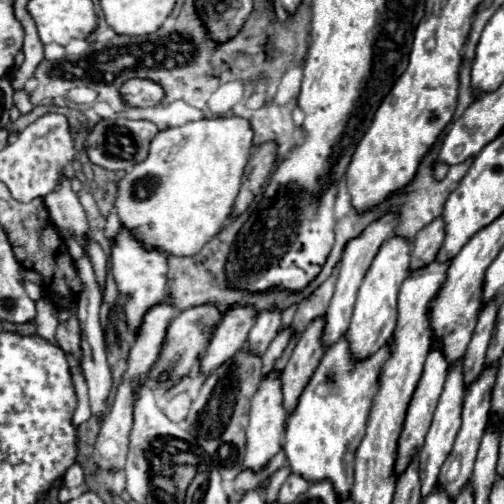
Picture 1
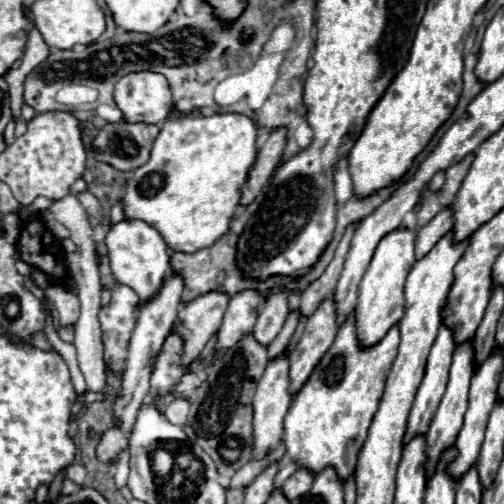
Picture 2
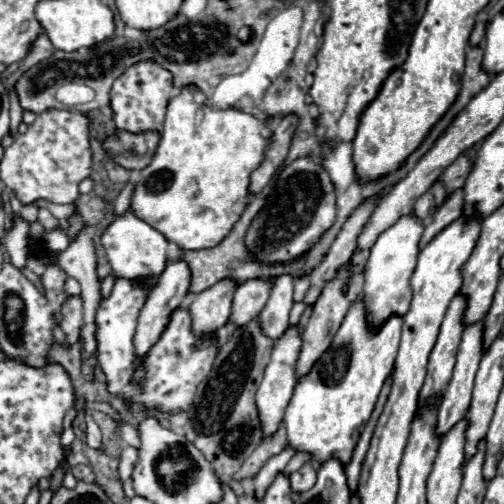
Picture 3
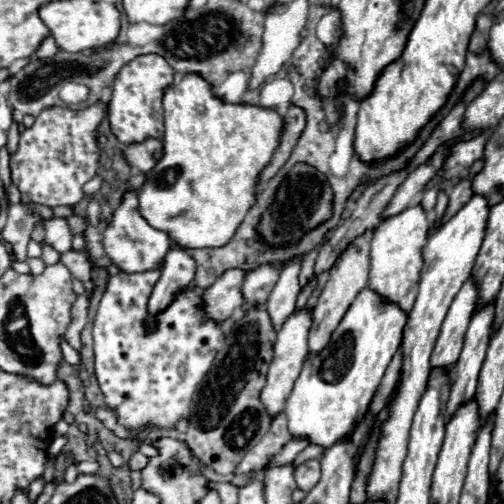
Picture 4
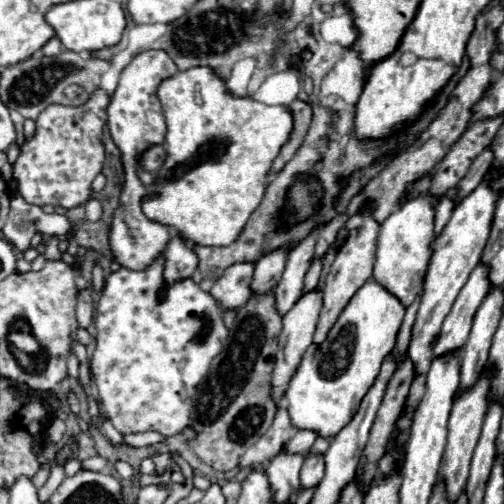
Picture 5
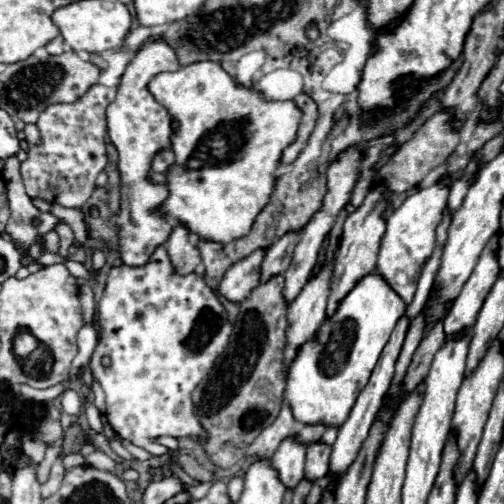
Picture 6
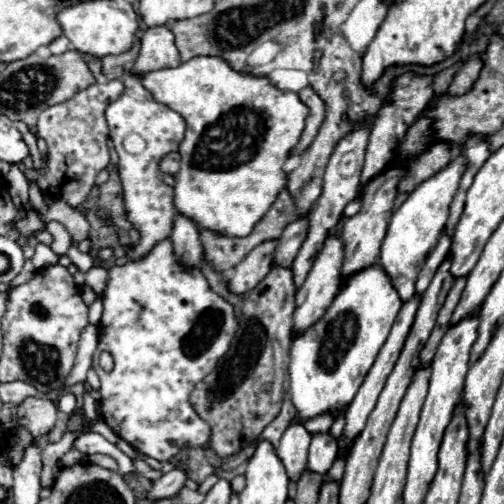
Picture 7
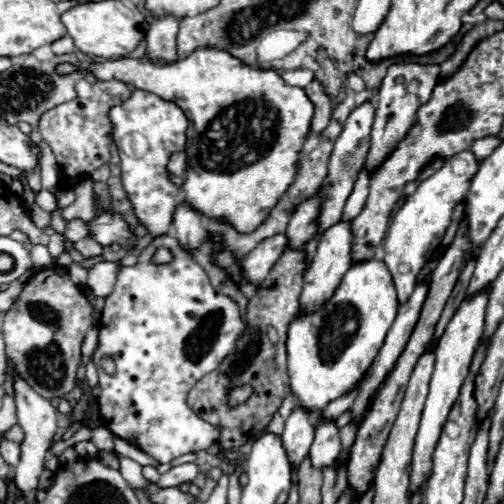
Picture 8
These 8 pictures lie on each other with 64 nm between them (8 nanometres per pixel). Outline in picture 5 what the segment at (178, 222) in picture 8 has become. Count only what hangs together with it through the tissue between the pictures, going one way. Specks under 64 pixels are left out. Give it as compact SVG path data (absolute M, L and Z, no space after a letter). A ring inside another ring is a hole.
M180 234L170 238L170 242L164 250L164 258L166 258L166 270L164 270L166 282L190 278L190 276L194 276L194 272L198 268L196 252L190 248L190 244Z

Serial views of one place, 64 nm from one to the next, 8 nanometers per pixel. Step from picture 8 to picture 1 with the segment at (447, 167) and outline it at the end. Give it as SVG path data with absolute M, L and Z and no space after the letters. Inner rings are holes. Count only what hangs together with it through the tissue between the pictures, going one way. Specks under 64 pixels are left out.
M402 236L388 238L380 246L374 262L370 264L370 270L364 276L364 282L358 290L352 322L346 334L350 342L350 350L356 358L366 358L374 354L378 348L382 348L390 340L392 328L396 328L396 300L398 300L400 284L406 280L410 272L410 248L412 248L410 242Z

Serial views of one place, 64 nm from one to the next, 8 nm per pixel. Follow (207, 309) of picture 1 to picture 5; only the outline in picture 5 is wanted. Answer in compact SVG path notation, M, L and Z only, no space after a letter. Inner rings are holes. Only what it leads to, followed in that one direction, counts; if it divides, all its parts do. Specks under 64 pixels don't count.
M234 264L212 286L210 294L222 308L240 308L252 296L252 276L256 264Z

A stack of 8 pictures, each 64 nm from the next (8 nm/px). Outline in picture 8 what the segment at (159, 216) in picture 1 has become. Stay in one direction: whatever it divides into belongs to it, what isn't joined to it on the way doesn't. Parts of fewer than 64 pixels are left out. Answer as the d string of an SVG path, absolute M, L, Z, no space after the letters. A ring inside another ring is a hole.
M198 48L184 60L172 64L154 64L138 58L108 58L92 62L86 72L96 80L122 80L132 88L148 90L164 100L176 102L190 120L188 126L188 172L184 200L210 218L226 218L238 232L254 232L278 204L280 196L296 180L296 168L302 158L304 142L312 128L314 104L304 88L290 86L274 68L256 68L222 48Z

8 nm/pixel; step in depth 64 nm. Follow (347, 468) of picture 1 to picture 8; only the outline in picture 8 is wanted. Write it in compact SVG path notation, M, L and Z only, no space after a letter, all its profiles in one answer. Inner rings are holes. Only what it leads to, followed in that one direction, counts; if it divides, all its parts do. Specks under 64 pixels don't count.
M382 260L354 262L332 298L316 312L298 310L288 324L288 374L296 400L310 412L350 392L376 358L398 310L392 276Z

